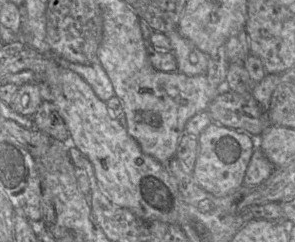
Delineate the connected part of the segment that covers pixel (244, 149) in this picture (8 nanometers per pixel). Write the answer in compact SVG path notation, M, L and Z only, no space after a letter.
M212 122L197 139L199 146L193 176L198 185L216 197L230 195L242 187L254 151L252 137L245 132Z

